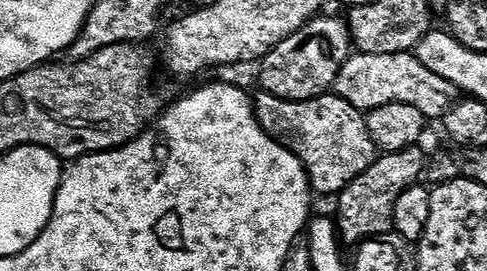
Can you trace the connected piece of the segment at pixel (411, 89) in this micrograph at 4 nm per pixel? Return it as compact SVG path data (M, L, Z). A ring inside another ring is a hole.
M377 50L367 56L351 59L346 72L350 74L349 95L363 109L373 110L380 106L388 106L392 102L404 102L409 104L417 101L421 92L446 92L450 84L442 76L433 76L426 69L424 61L414 52L387 52Z

